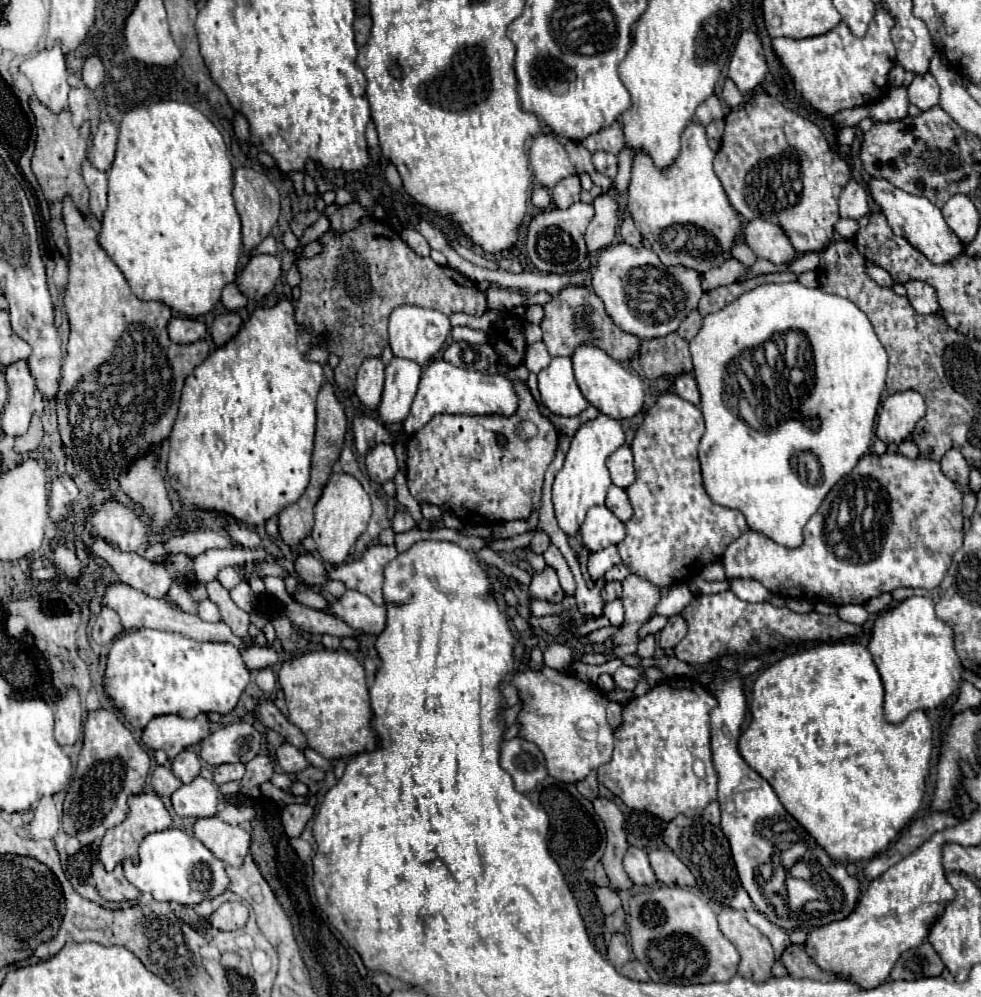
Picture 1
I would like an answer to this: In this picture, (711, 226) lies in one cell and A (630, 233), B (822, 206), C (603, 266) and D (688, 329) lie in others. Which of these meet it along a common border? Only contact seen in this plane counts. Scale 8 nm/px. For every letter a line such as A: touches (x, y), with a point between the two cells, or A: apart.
A: touches (633, 221)
B: touches (722, 185)
C: touches (674, 264)
D: apart

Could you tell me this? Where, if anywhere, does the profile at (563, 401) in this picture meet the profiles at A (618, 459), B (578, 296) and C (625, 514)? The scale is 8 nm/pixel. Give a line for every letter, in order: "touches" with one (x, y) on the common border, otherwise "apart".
A: apart
B: touches (561, 356)
C: apart

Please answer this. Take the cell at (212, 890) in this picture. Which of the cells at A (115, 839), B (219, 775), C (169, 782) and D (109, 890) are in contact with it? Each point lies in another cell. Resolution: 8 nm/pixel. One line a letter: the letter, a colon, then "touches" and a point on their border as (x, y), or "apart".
A: touches (141, 841)
B: apart
C: apart
D: touches (130, 881)

